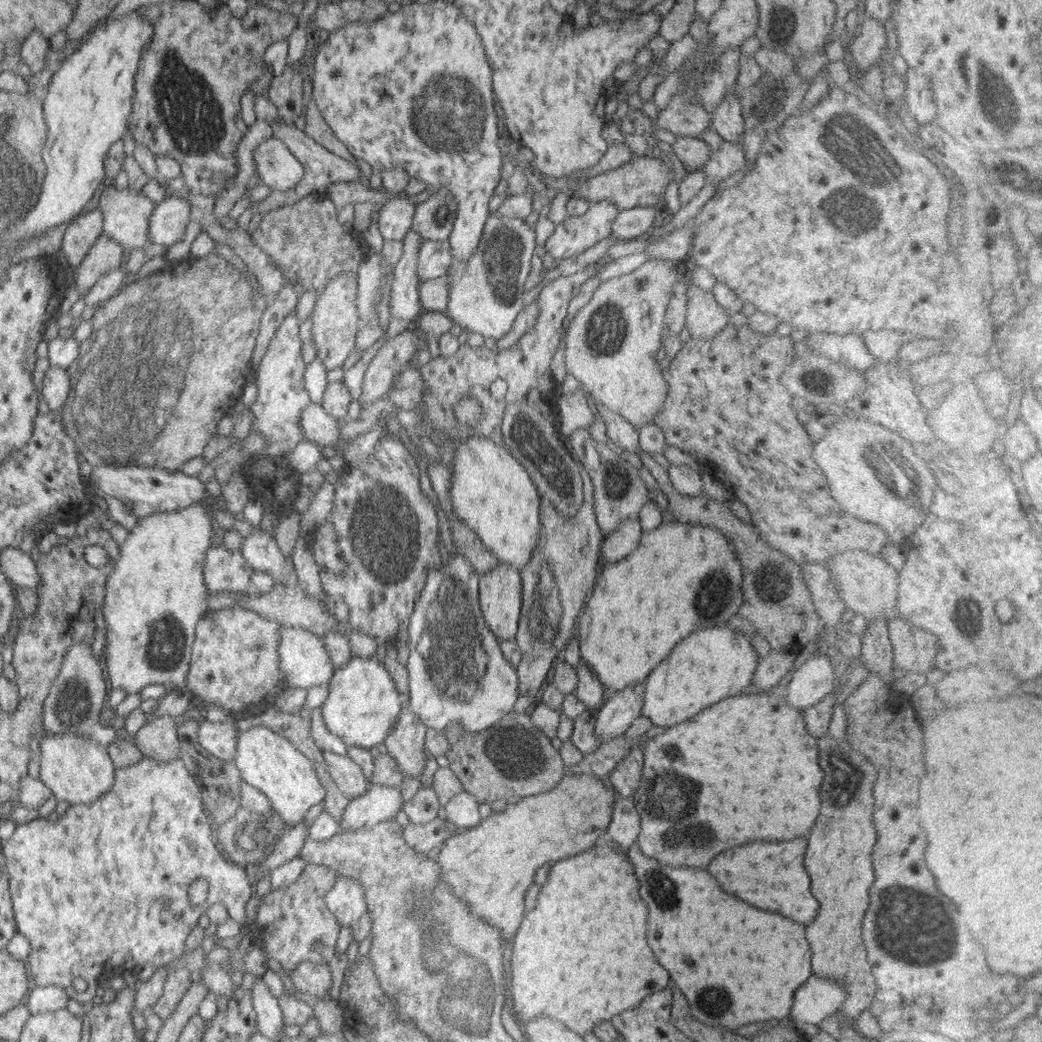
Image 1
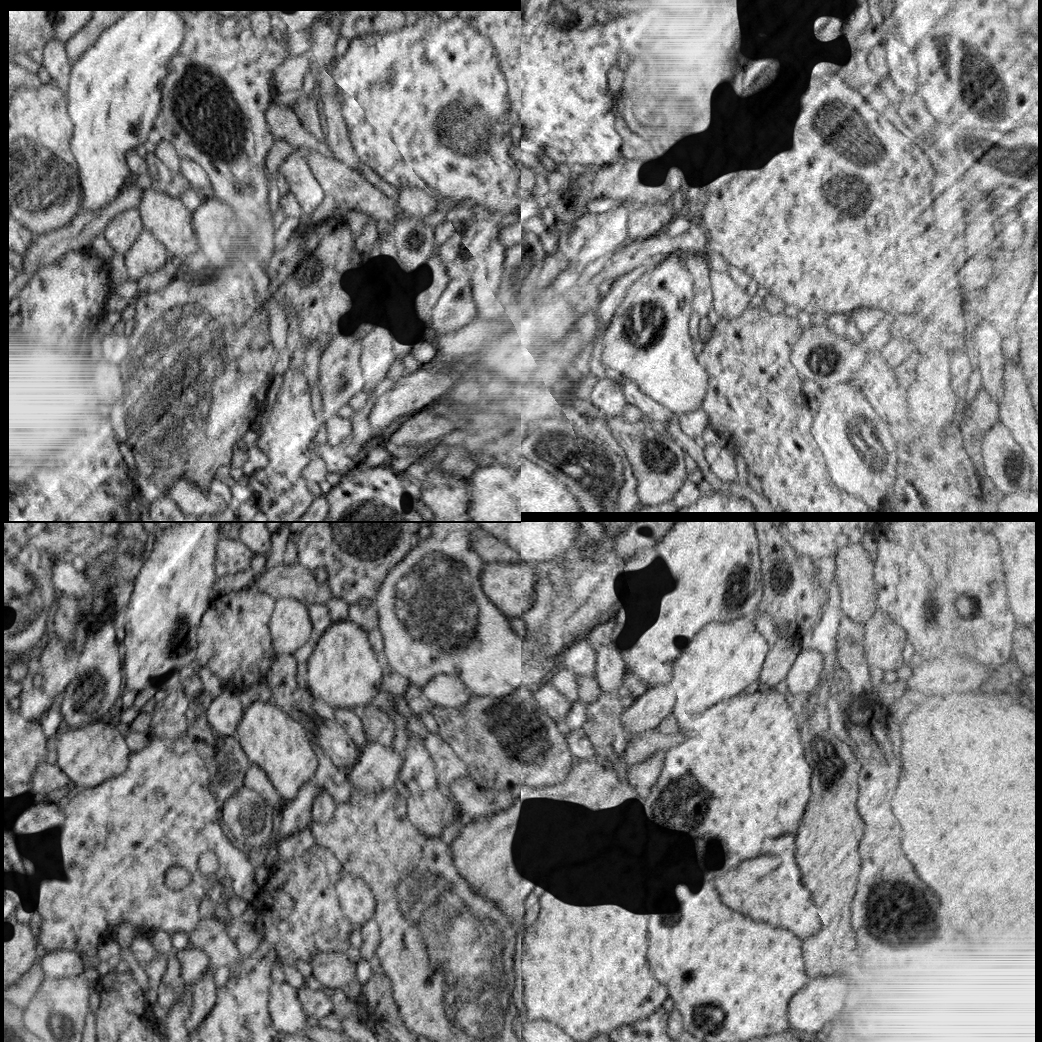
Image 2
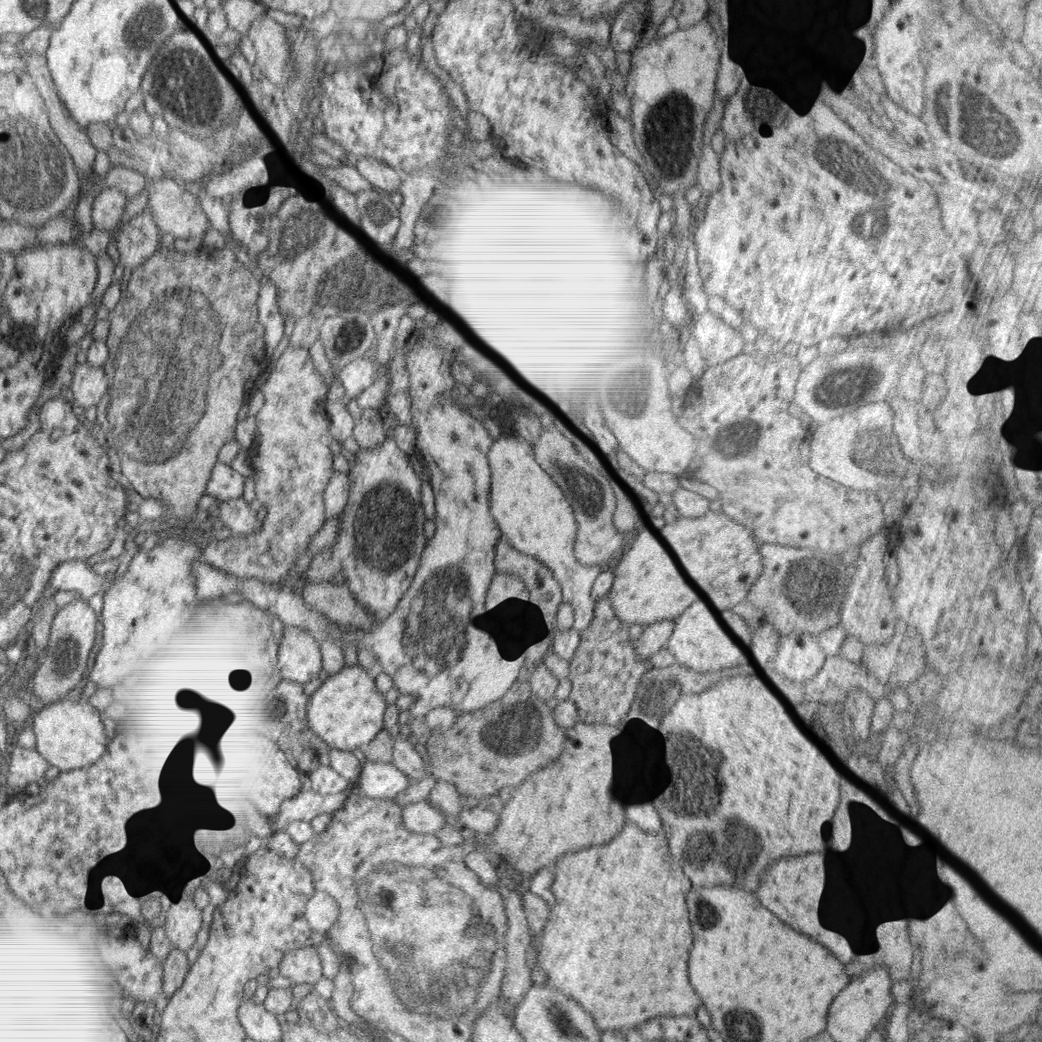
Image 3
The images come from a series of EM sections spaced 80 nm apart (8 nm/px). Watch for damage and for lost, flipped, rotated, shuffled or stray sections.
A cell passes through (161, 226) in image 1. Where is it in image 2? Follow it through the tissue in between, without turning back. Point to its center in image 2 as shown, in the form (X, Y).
(208, 224)

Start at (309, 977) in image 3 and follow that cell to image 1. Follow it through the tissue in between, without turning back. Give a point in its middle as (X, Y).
(314, 979)

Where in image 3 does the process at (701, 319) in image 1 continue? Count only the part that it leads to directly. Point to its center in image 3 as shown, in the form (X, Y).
(718, 343)

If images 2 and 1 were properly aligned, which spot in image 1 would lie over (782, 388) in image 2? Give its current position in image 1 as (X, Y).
(768, 408)

